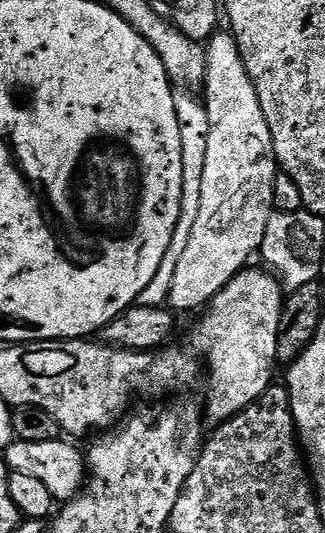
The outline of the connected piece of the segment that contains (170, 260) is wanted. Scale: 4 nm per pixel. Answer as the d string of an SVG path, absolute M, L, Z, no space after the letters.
M180 88L174 93L174 108L178 112L178 132L182 132L182 204L180 205L180 219L174 232L174 240L170 240L170 248L158 268L154 272L154 280L146 284L138 299L142 306L164 306L170 296L170 286L174 284L174 270L178 268L178 260L186 249L186 242L190 240L190 230L194 228L194 220L198 220L198 208L202 204L202 168L206 168L206 140L210 136L210 120L208 107L204 105L195 93Z

